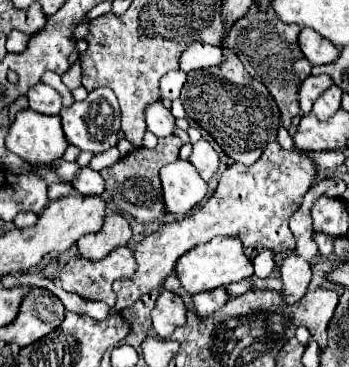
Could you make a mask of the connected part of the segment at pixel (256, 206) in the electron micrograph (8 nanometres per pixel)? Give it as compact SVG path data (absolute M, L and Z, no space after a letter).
M277 142L267 144L261 158L253 166L231 164L221 176L207 202L201 202L183 220L163 224L157 232L145 236L135 248L133 256L137 260L137 272L113 284L117 294L115 308L123 310L135 304L143 294L159 288L163 280L173 272L175 262L191 248L209 242L215 236L235 236L243 244L247 258L255 258L261 250L271 250L273 254L285 254L295 248L295 238L289 230L289 218L295 214L303 202L305 192L311 188L317 174L317 166L303 154L295 150L285 150Z

